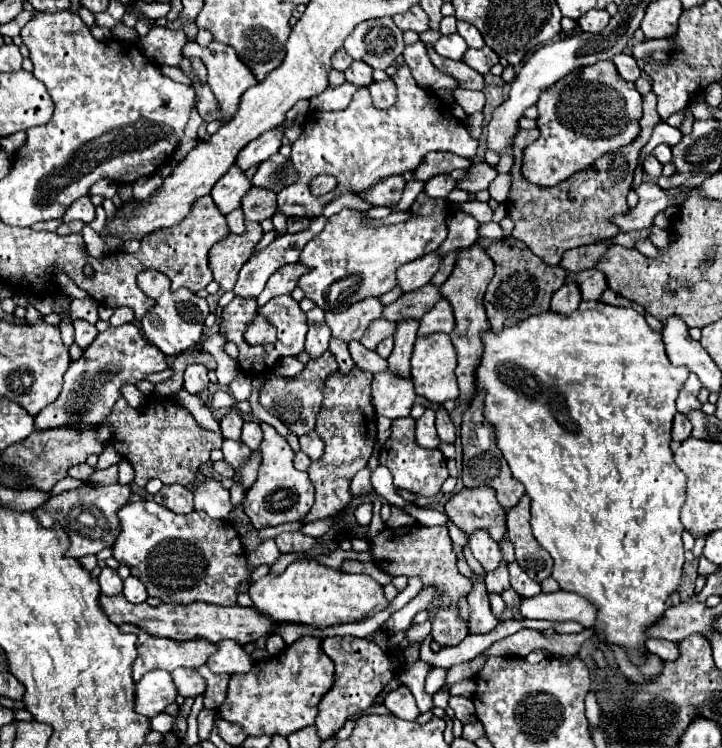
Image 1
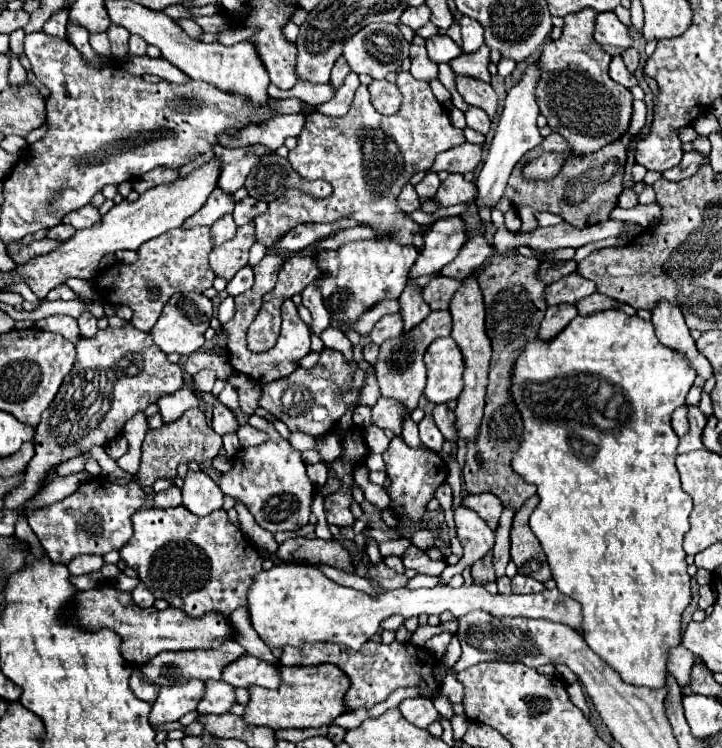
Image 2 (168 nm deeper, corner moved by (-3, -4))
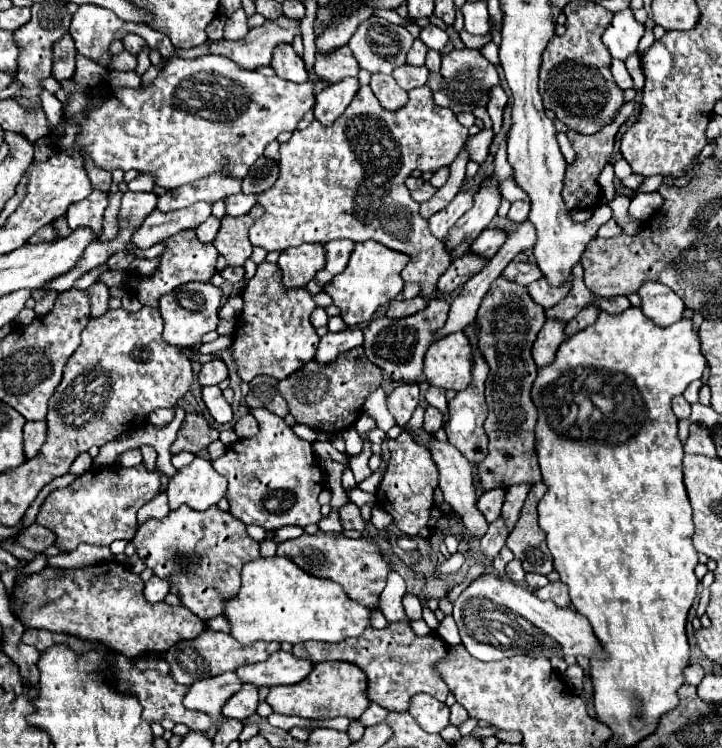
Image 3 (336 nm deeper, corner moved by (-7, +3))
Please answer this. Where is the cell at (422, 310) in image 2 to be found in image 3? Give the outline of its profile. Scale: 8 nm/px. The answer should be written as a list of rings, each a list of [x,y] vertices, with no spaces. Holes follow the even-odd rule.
[[[365,85],[355,93],[347,111],[333,125],[313,121],[307,129],[295,129],[293,137],[281,145],[281,175],[271,189],[257,195],[257,203],[265,209],[265,213],[249,229],[249,239],[253,245],[259,245],[267,251],[283,251],[303,243],[327,243],[333,239],[373,239],[389,249],[409,255],[409,265],[401,271],[401,277],[403,281],[419,283],[419,295],[429,301],[437,289],[437,279],[449,267],[451,257],[445,245],[429,231],[427,221],[419,215],[419,203],[411,199],[409,189],[405,187],[405,179],[413,171],[425,173],[451,165],[463,149],[467,137],[469,129],[457,121],[451,109],[435,105],[427,85],[411,89],[409,103],[393,113],[383,109],[379,101],[375,101],[371,87]]]

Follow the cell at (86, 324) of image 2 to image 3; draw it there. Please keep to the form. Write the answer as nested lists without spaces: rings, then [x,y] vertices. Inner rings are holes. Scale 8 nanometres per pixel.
[[[99,281],[87,289],[87,295],[89,295],[89,303],[91,303],[91,317],[101,317],[107,311],[109,287]]]

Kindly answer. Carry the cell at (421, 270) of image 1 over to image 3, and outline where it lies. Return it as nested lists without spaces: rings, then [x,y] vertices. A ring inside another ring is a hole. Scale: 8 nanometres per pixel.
[[[461,191],[445,209],[441,209],[429,219],[431,233],[439,237],[439,241],[445,241],[449,231],[455,227],[455,221],[459,221],[459,217],[463,217],[463,213],[471,209],[471,205],[473,205],[473,191]]]

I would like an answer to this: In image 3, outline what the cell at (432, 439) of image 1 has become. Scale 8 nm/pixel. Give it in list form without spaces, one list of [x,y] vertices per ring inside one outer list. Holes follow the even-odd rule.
[[[427,407],[425,409],[425,421],[423,421],[423,429],[427,433],[437,433],[443,427],[443,415],[435,409],[435,407]]]

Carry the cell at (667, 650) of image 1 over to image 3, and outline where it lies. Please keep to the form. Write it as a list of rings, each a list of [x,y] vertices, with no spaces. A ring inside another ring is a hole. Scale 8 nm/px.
[[[691,663],[691,665],[687,665],[687,669],[683,671],[683,675],[685,675],[685,683],[689,683],[689,685],[699,685],[701,683],[701,679],[703,679],[703,675],[705,675],[705,671],[701,669],[701,665],[697,665],[697,663]]]

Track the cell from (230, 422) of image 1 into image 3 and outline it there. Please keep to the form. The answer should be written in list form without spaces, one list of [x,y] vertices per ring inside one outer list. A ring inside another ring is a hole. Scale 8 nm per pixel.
[[[203,387],[203,401],[205,401],[211,417],[217,423],[225,425],[225,423],[229,423],[233,419],[233,411],[231,411],[229,403],[225,401],[219,387]]]

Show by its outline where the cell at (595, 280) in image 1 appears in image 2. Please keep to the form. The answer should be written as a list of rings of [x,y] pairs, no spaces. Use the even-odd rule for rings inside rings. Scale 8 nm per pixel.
[[[573,272],[545,288],[545,302],[547,302],[547,306],[575,304],[593,292],[595,292],[595,284],[591,284],[587,278]]]

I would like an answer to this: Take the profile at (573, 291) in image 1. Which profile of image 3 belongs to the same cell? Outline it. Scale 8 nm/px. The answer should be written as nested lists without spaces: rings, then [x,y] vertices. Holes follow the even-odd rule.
[[[549,317],[545,321],[543,329],[539,331],[539,335],[533,343],[533,359],[535,359],[537,367],[549,365],[555,359],[555,353],[565,339],[565,325],[567,325],[565,321],[553,319],[553,317]]]

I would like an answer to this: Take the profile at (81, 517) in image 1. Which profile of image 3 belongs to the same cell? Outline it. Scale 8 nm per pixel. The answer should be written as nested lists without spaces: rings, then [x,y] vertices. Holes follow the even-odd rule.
[[[103,467],[89,469],[71,485],[53,491],[37,513],[37,523],[55,533],[59,551],[73,551],[79,543],[111,545],[115,539],[131,541],[137,531],[137,511],[151,501],[161,487],[161,475],[139,467]]]

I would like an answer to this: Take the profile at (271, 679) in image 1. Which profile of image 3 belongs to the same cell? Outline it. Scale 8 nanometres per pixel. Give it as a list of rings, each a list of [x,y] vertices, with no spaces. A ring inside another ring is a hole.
[[[329,661],[329,663],[315,663],[311,673],[295,685],[271,687],[265,701],[271,705],[273,713],[283,715],[299,715],[307,719],[333,719],[343,715],[349,719],[359,719],[361,713],[369,707],[365,687],[367,677],[361,673],[359,667],[343,661]]]

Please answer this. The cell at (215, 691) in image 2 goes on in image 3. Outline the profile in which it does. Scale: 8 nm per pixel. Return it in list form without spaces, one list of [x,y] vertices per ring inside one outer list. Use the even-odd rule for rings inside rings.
[[[243,683],[243,689],[239,689],[239,693],[235,693],[235,697],[227,701],[227,705],[223,705],[223,717],[231,717],[239,721],[247,719],[251,713],[255,713],[257,703],[259,703],[257,687]]]

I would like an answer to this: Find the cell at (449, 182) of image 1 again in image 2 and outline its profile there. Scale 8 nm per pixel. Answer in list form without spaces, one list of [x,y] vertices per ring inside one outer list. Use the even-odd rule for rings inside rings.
[[[427,172],[425,178],[419,184],[415,184],[415,192],[419,194],[421,200],[429,200],[429,198],[435,196],[439,184],[441,184],[441,180],[437,178],[437,174],[435,172]]]

